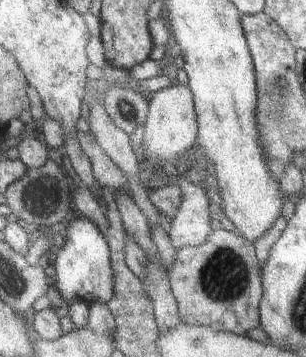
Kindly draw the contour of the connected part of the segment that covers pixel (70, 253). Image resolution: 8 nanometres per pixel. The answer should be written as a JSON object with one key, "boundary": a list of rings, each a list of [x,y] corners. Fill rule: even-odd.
{"boundary":[[[86,216],[76,218],[76,220],[72,220],[69,224],[64,224],[62,232],[65,243],[59,251],[53,253],[56,269],[53,282],[62,296],[61,302],[69,306],[68,317],[76,324],[76,329],[80,329],[88,324],[92,302],[104,302],[107,304],[113,298],[114,270],[111,262],[112,252],[109,243],[106,241],[106,236],[98,228],[98,224],[94,224]]]}

